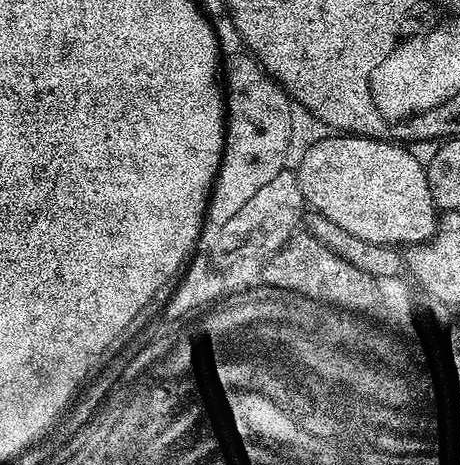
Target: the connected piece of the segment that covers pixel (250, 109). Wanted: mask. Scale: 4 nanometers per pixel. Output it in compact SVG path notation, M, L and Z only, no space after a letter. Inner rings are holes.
M247 51L227 54L222 65L222 85L226 90L226 128L224 131L224 153L220 157L220 169L212 186L206 210L209 221L231 219L232 213L253 197L265 183L270 183L274 175L282 172L288 162L288 148L292 145L293 102L287 93L265 73L260 62Z

